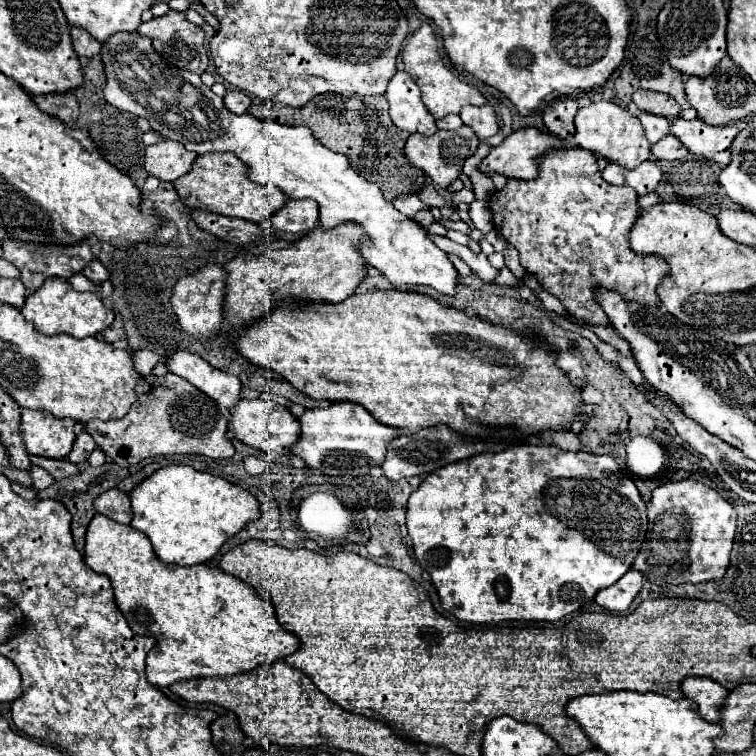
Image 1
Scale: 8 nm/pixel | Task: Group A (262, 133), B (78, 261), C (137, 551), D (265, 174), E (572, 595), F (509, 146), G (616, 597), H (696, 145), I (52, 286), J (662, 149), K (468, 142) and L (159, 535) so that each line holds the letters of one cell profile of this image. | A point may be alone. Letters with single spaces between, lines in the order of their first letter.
A D
B
C
E
F
G
H
I
J
K
L

